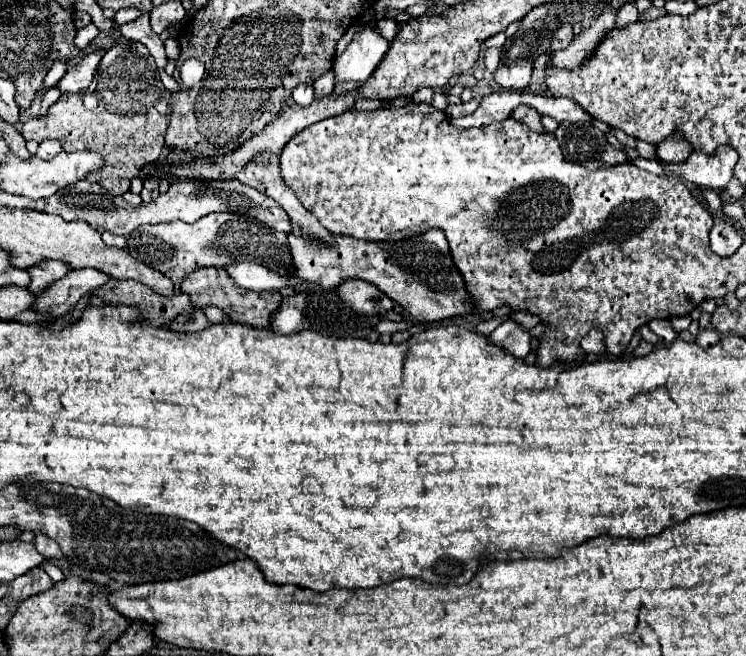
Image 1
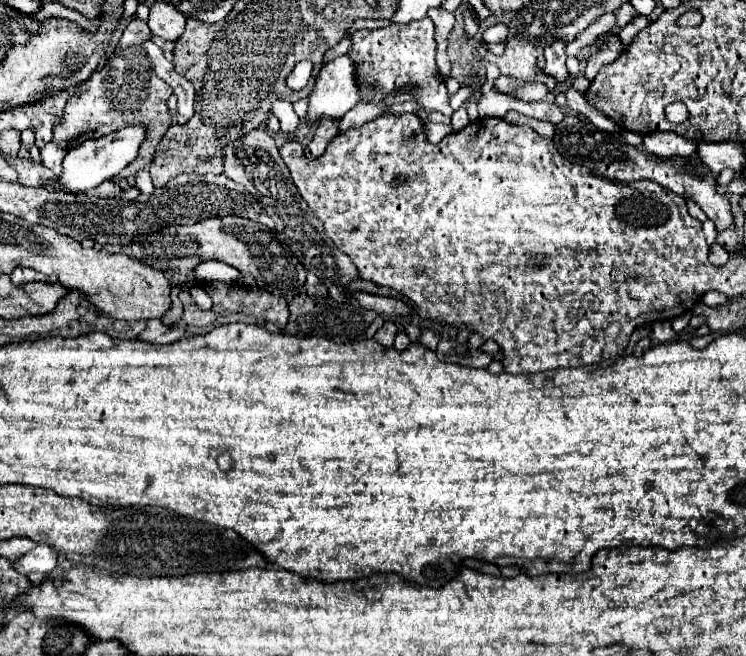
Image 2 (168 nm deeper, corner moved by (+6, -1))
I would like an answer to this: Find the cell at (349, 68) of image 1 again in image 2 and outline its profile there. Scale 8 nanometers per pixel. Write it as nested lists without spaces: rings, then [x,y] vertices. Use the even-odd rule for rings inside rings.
[[[344,54],[322,66],[308,96],[308,124],[314,126],[322,118],[342,120],[342,116],[356,106],[358,98],[354,62]]]

